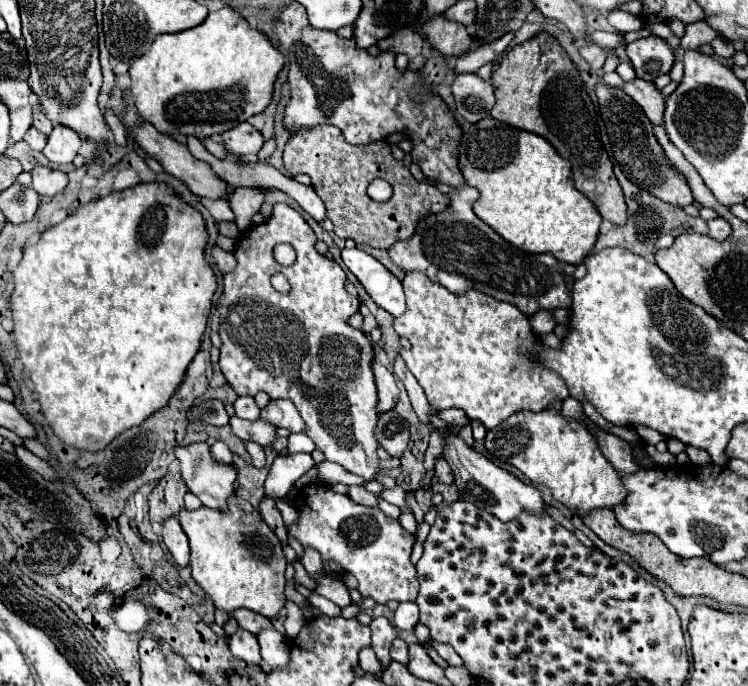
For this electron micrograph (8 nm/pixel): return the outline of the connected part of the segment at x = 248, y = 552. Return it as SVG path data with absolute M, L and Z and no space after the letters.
M232 495L232 499L228 499L228 511L212 511L208 507L200 507L194 511L184 509L184 511L180 511L178 521L190 539L192 577L206 591L206 595L212 599L212 603L216 607L224 609L226 613L246 607L264 617L274 617L280 613L280 609L284 607L284 601L286 601L286 597L284 597L286 557L282 553L280 539L274 535L274 531L264 523L260 513L248 501Z

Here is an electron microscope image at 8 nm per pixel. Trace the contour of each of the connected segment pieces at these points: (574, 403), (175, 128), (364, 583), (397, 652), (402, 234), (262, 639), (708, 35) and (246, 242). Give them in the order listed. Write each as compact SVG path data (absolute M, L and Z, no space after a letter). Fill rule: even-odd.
M564 399L564 405L562 405L562 415L564 417L574 417L578 421L582 421L582 403L578 399Z
M226 5L218 11L212 11L204 23L188 31L156 37L150 51L136 59L130 67L130 93L140 117L152 123L160 133L182 133L206 139L236 127L252 115L262 113L272 101L274 83L282 69L284 55L270 43L270 39L260 29L252 29L236 9Z
M312 483L300 491L294 501L300 511L300 521L288 525L288 531L304 545L322 553L322 559L338 561L346 573L358 579L362 597L372 597L376 603L414 601L418 595L416 569L410 561L416 535L410 535L398 519L380 511L380 507L364 507L348 495L334 493L326 485Z
M394 639L390 647L390 657L398 663L408 663L408 645L402 639Z
M332 125L296 131L284 147L284 167L292 177L296 173L306 173L312 179L312 187L324 201L326 217L334 223L334 233L340 239L354 239L358 245L364 243L384 251L388 251L392 243L410 239L420 219L444 211L450 203L450 197L430 183L416 181L404 163L392 157L386 141L350 145L340 135L340 129ZM376 177L394 187L394 195L386 203L376 203L366 195L368 183Z
M268 627L268 629L260 631L256 637L258 637L260 649L262 649L262 659L270 663L270 669L284 667L284 663L288 663L290 645L284 635L280 635L276 629Z
M706 21L700 23L692 23L686 27L686 35L682 37L682 49L698 49L704 43L712 43L716 39L716 31L712 31L712 27L708 27Z
M284 203L274 205L274 211L266 223L248 227L242 233L242 241L236 247L238 267L232 273L224 275L224 293L218 301L220 309L220 363L222 373L228 385L238 395L256 395L264 391L270 399L288 399L296 405L298 413L308 425L306 435L312 437L316 449L320 449L326 459L340 463L346 471L372 481L378 473L378 455L376 447L378 441L374 437L378 411L376 411L376 385L372 377L372 343L366 335L358 329L352 329L346 319L358 311L360 301L346 293L344 281L346 273L336 261L322 257L316 249L316 235L310 225L290 207ZM278 243L290 243L296 251L296 261L290 267L282 267L274 259L274 247ZM274 273L288 275L292 285L290 293L278 293L270 277Z

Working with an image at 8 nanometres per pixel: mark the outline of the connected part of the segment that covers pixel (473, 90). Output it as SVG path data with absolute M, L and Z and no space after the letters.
M476 73L458 75L452 83L452 93L456 99L456 113L470 123L478 123L482 117L488 117L496 103L492 85Z

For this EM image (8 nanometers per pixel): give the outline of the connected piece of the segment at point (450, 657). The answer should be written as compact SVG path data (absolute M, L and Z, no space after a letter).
M434 643L434 649L448 661L448 665L452 665L452 667L462 667L462 659L460 659L458 653L456 653L452 647L448 647L446 643Z

